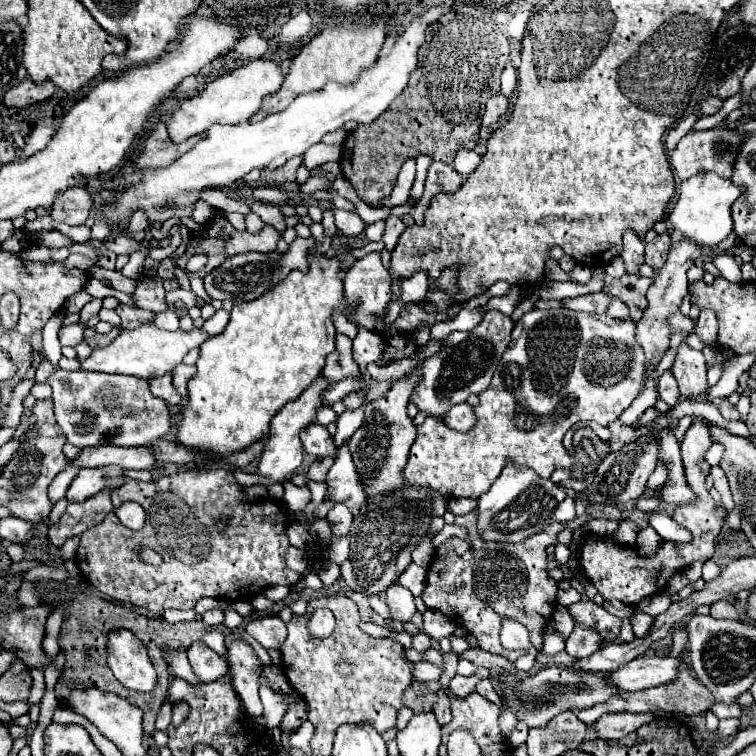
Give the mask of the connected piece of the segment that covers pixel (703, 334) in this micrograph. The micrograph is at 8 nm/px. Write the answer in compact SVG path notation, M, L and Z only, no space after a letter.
M700 311L698 323L696 323L696 327L694 327L694 333L702 339L704 347L714 343L716 333L718 333L718 319L716 319L714 311Z

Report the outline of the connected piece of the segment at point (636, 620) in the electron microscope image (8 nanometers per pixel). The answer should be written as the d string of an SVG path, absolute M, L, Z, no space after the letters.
M636 611L632 617L630 617L630 623L632 623L632 631L636 637L644 637L646 631L650 629L652 625L652 617L648 613L642 613L642 611Z

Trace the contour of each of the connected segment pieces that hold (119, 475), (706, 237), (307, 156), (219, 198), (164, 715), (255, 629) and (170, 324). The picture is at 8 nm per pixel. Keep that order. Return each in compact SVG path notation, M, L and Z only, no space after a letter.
M108 465L100 469L80 469L66 491L68 501L86 501L102 489L118 489L126 481L122 467Z
M714 173L694 175L680 183L678 201L668 213L666 223L682 237L692 239L698 245L718 245L732 233L732 203L738 199L740 187L730 179L722 179Z
M316 143L314 147L310 147L304 153L304 161L302 165L312 171L318 165L324 165L328 161L340 161L340 147L332 147L332 145L324 145L324 143Z
M212 189L212 191L204 191L202 193L202 199L208 201L214 209L218 211L224 211L224 213L232 213L232 211L238 211L242 215L248 215L250 213L250 205L246 205L244 201L238 201L238 199L230 199L224 191L220 189Z
M165 702L161 707L156 721L155 721L155 729L159 731L164 731L170 725L172 719L172 704L170 702Z
M278 615L252 619L246 625L246 631L268 651L278 649L286 639L286 623Z
M162 311L154 317L154 325L160 327L160 329L166 329L166 331L176 331L178 329L178 317L174 315L174 311Z

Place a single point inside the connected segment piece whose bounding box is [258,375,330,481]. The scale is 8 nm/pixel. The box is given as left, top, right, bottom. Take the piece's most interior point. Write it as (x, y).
(283, 452)

